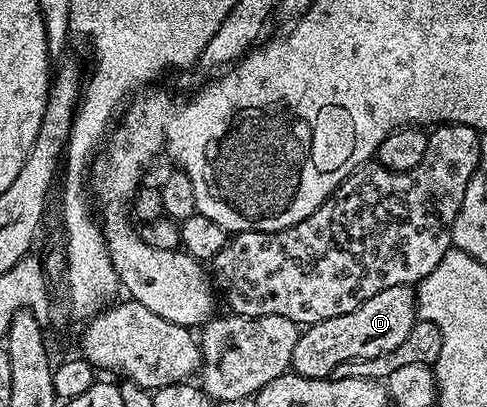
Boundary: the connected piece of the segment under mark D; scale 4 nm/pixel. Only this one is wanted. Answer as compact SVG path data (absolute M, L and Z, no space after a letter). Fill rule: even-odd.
M407 284L390 286L390 290L374 294L374 298L366 298L366 302L350 314L338 314L338 318L307 325L294 346L291 371L297 376L326 380L331 377L334 366L390 354L390 350L402 346L417 319L416 292Z

